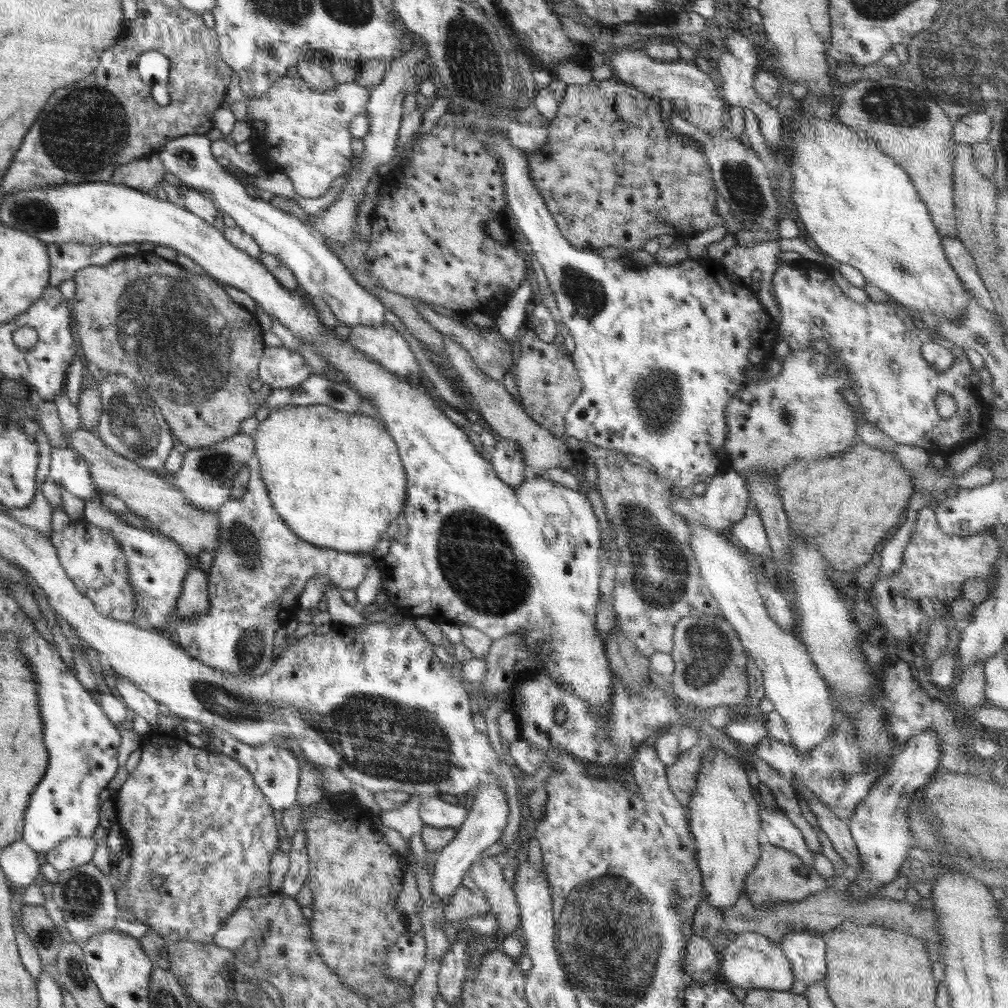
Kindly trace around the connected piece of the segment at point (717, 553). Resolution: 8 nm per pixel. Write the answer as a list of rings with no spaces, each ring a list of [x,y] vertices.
[[[689,522],[690,546],[698,562],[702,580],[710,590],[725,619],[739,635],[747,654],[763,672],[766,698],[786,722],[792,746],[800,754],[809,754],[830,736],[834,727],[834,708],[828,686],[818,674],[806,646],[797,635],[782,630],[767,613],[762,595],[756,590],[756,577],[750,569],[750,559],[737,542],[728,541],[722,531],[702,523]]]

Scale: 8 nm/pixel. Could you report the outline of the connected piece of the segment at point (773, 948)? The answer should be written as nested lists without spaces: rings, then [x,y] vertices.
[[[743,932],[732,936],[726,954],[722,956],[721,968],[728,982],[731,982],[734,987],[742,986],[746,991],[756,988],[790,991],[795,981],[792,965],[782,952],[780,943],[775,943],[766,935],[757,932]]]

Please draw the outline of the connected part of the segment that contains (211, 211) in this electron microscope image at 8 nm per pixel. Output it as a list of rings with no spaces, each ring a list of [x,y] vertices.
[[[185,188],[183,198],[179,201],[182,206],[197,214],[202,220],[214,226],[214,229],[223,233],[225,226],[222,211],[219,210],[212,197],[203,191]]]

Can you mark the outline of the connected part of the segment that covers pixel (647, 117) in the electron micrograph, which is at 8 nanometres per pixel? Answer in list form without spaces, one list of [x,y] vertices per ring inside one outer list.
[[[618,78],[604,79],[598,81],[592,79],[588,84],[568,84],[566,95],[562,102],[558,104],[556,118],[549,123],[547,141],[539,149],[524,153],[524,158],[528,162],[528,172],[532,178],[532,184],[540,192],[546,208],[550,211],[552,218],[556,221],[558,229],[563,238],[576,249],[594,250],[612,254],[623,254],[625,252],[643,250],[644,245],[655,237],[662,235],[673,235],[685,238],[690,235],[698,235],[722,225],[724,221],[716,209],[717,194],[714,188],[715,183],[712,178],[711,168],[708,158],[698,141],[680,136],[676,132],[669,132],[660,117],[661,106],[653,99],[647,99],[644,92],[636,87],[621,81]]]

